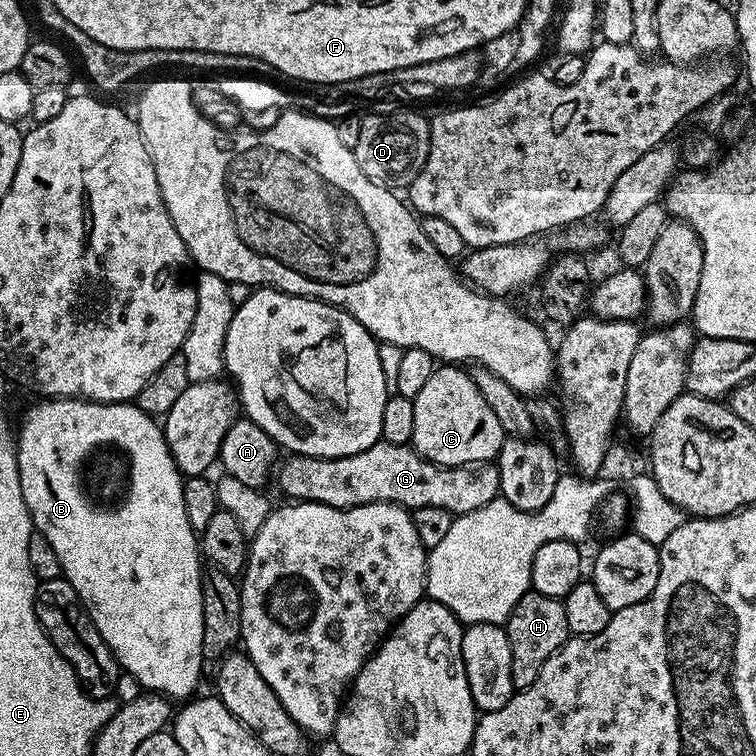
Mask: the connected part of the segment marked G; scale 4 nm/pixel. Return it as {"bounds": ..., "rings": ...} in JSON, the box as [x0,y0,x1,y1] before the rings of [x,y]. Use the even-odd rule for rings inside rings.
{"bounds":[274,442,501,514],"rings":[[[378,442],[358,454],[349,456],[301,456],[281,459],[274,472],[274,484],[292,502],[311,502],[335,508],[353,508],[363,504],[398,504],[409,510],[422,506],[442,506],[442,510],[459,514],[478,510],[501,495],[499,470],[491,460],[466,462],[462,466],[443,468],[430,462],[406,444]]]}

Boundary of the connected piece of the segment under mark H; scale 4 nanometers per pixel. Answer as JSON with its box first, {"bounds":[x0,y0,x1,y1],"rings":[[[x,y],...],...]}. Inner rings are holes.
{"bounds":[506,590,570,689],"rings":[[[529,590],[514,606],[506,621],[510,642],[510,674],[513,689],[530,686],[538,678],[538,670],[546,666],[546,658],[553,656],[570,639],[563,599]]]}

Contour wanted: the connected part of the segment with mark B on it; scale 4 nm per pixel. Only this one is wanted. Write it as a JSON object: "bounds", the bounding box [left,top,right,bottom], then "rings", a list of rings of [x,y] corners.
{"bounds":[15,398,204,698],"rings":[[[44,398],[33,408],[24,412],[18,424],[18,435],[15,437],[18,470],[22,482],[22,498],[28,507],[32,519],[32,527],[37,532],[46,534],[50,546],[54,546],[54,554],[58,554],[58,562],[63,579],[74,586],[80,595],[80,601],[92,616],[94,626],[98,626],[98,634],[110,646],[116,655],[121,669],[134,678],[138,678],[141,689],[158,692],[169,698],[184,696],[188,698],[197,691],[196,683],[200,680],[200,668],[204,664],[202,654],[202,553],[198,543],[198,533],[190,526],[190,518],[186,514],[184,501],[184,482],[179,466],[168,449],[163,427],[153,417],[144,412],[135,402],[123,404],[100,404],[96,400],[83,398]]]}

